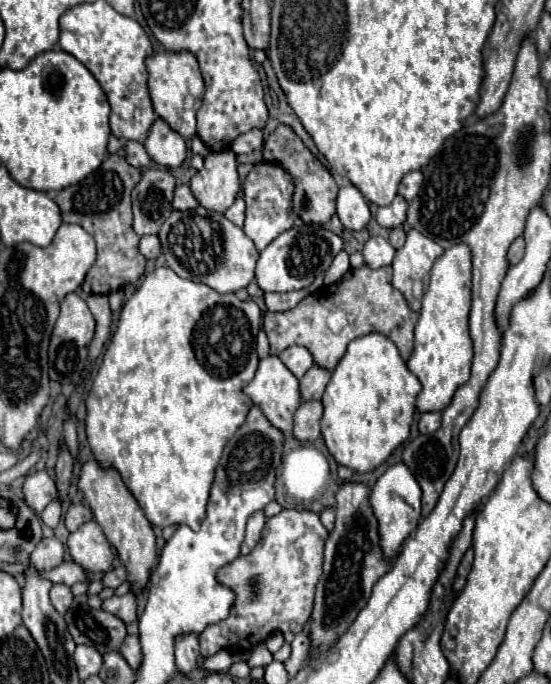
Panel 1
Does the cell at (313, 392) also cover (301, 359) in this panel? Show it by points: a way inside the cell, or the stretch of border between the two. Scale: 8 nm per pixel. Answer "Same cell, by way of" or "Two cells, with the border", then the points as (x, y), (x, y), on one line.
Two cells, with the border (299, 379), (302, 378), (302, 376), (304, 376), (304, 374), (315, 363)

